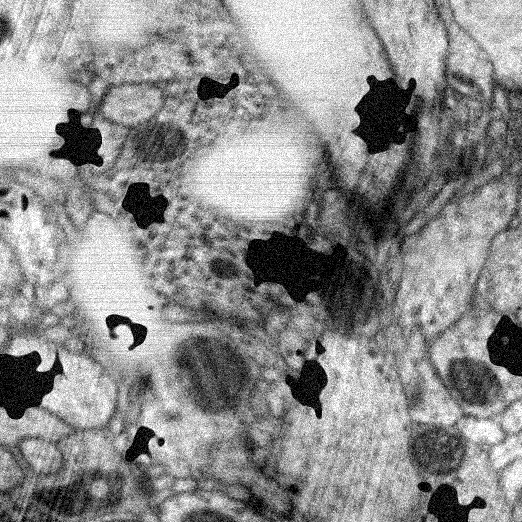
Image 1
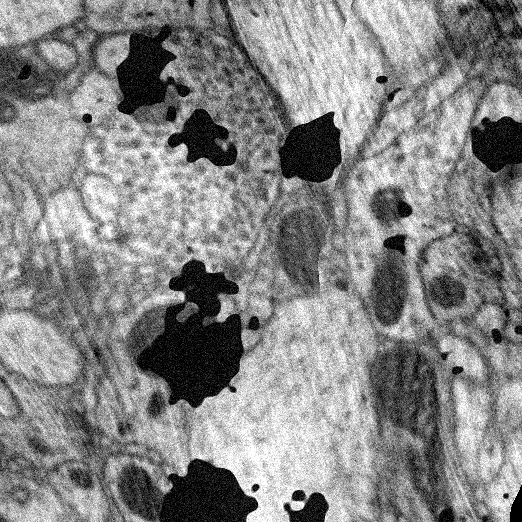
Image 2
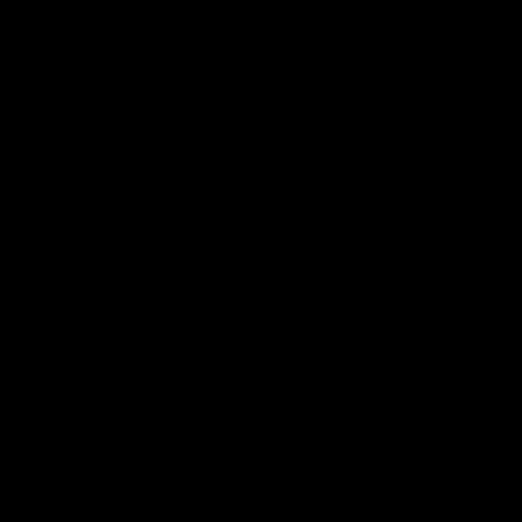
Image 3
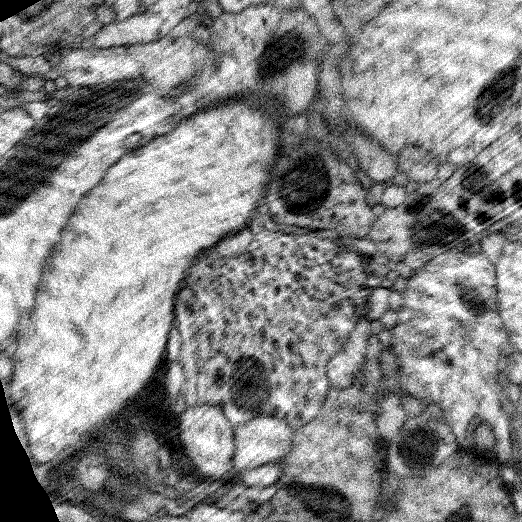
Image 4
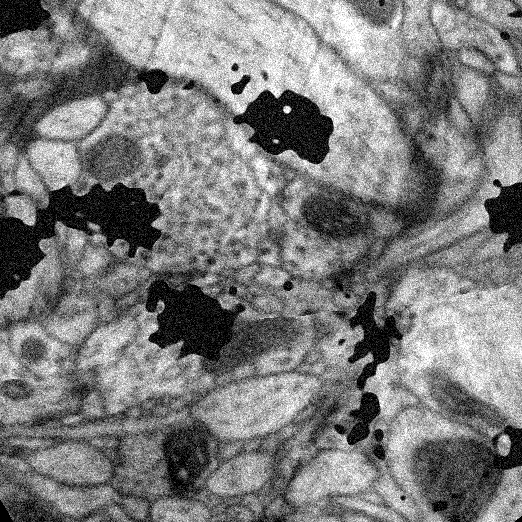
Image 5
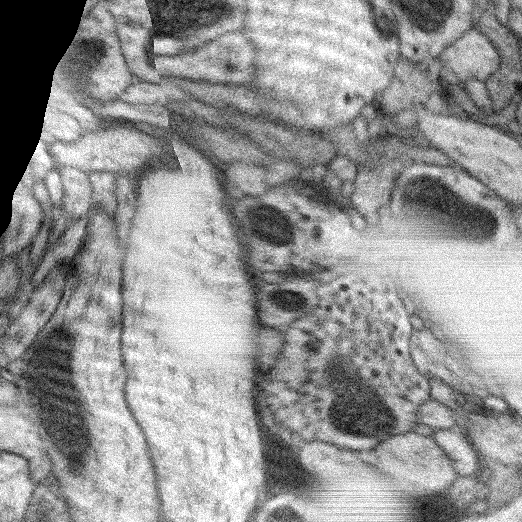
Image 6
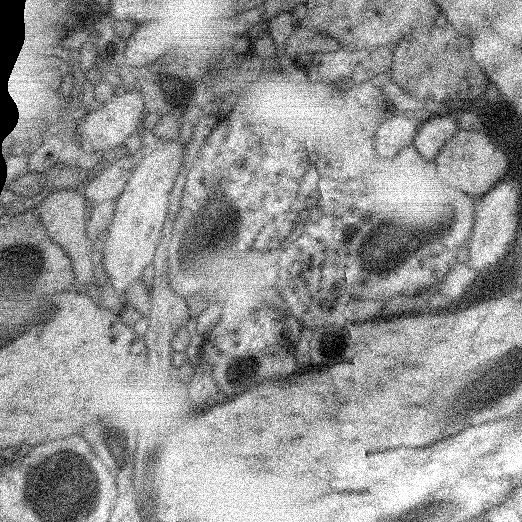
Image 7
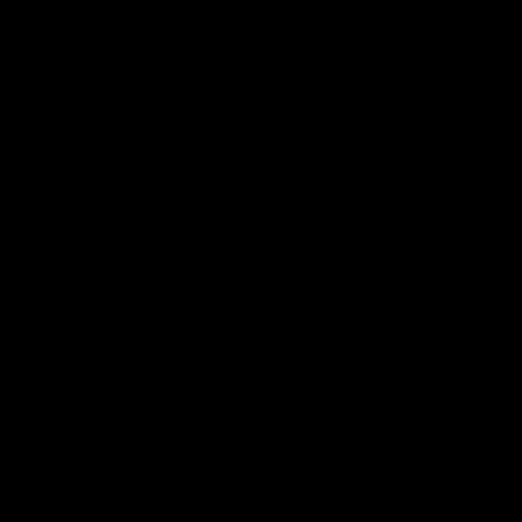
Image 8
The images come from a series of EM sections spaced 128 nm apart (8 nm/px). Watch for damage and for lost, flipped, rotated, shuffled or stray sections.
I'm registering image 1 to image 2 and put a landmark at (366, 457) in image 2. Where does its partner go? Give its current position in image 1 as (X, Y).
(412, 513)

